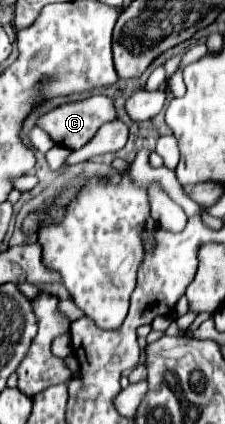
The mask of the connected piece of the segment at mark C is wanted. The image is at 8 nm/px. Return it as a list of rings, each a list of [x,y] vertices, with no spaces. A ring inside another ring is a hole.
[[[93,95],[89,99],[83,99],[83,101],[71,101],[71,103],[63,103],[55,109],[51,109],[49,113],[41,115],[37,119],[37,125],[61,147],[67,147],[67,149],[81,149],[85,143],[89,143],[97,129],[103,125],[103,123],[109,123],[109,121],[115,121],[117,119],[117,111],[115,111],[115,103],[105,97],[105,95]]]

